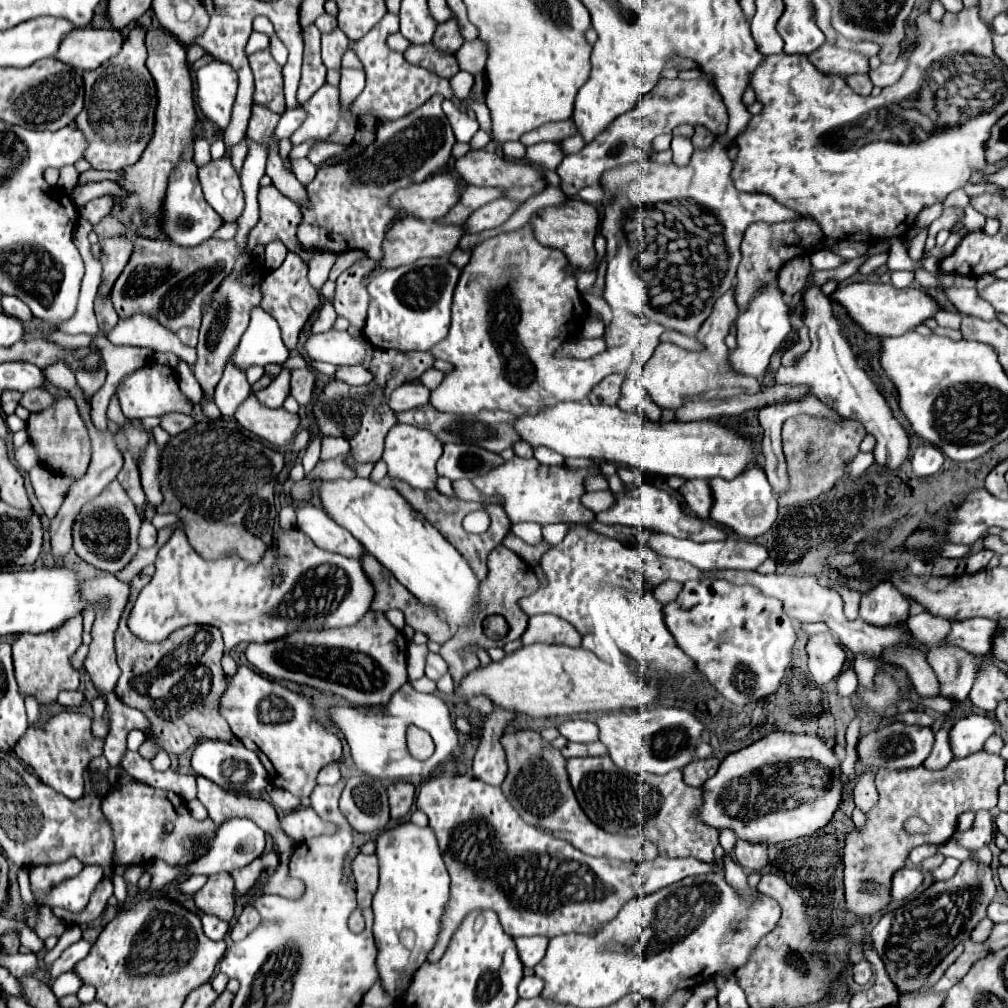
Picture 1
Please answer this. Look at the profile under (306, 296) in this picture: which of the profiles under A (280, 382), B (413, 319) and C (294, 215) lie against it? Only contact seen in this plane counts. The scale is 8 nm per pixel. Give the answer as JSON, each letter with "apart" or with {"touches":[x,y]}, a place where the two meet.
{"A":"apart","B":"apart","C":{"touches":[299,255]}}

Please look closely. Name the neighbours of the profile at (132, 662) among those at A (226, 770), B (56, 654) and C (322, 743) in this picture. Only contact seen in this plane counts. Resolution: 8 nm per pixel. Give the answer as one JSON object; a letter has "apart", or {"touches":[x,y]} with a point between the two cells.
{"A":{"touches":[209,739]},"B":"apart","C":{"touches":[219,704]}}

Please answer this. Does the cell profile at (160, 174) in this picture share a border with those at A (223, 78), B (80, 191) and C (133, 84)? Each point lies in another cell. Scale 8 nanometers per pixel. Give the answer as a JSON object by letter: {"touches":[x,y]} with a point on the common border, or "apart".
{"A":{"touches":[194,94]},"B":{"touches":[121,187]},"C":{"touches":[156,103]}}

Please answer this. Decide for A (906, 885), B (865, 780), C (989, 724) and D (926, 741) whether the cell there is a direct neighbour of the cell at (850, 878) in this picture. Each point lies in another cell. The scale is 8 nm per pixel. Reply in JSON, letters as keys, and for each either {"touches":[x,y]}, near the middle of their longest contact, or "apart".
{"A":{"touches":[892,879]},"B":{"touches":[876,790]},"C":{"touches":[966,756]},"D":{"touches":[900,769]}}

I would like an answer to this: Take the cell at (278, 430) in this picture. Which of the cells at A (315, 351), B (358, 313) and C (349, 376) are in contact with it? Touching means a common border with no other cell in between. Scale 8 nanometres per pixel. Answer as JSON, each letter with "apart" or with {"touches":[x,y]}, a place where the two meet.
{"A":"apart","B":"apart","C":"apart"}

